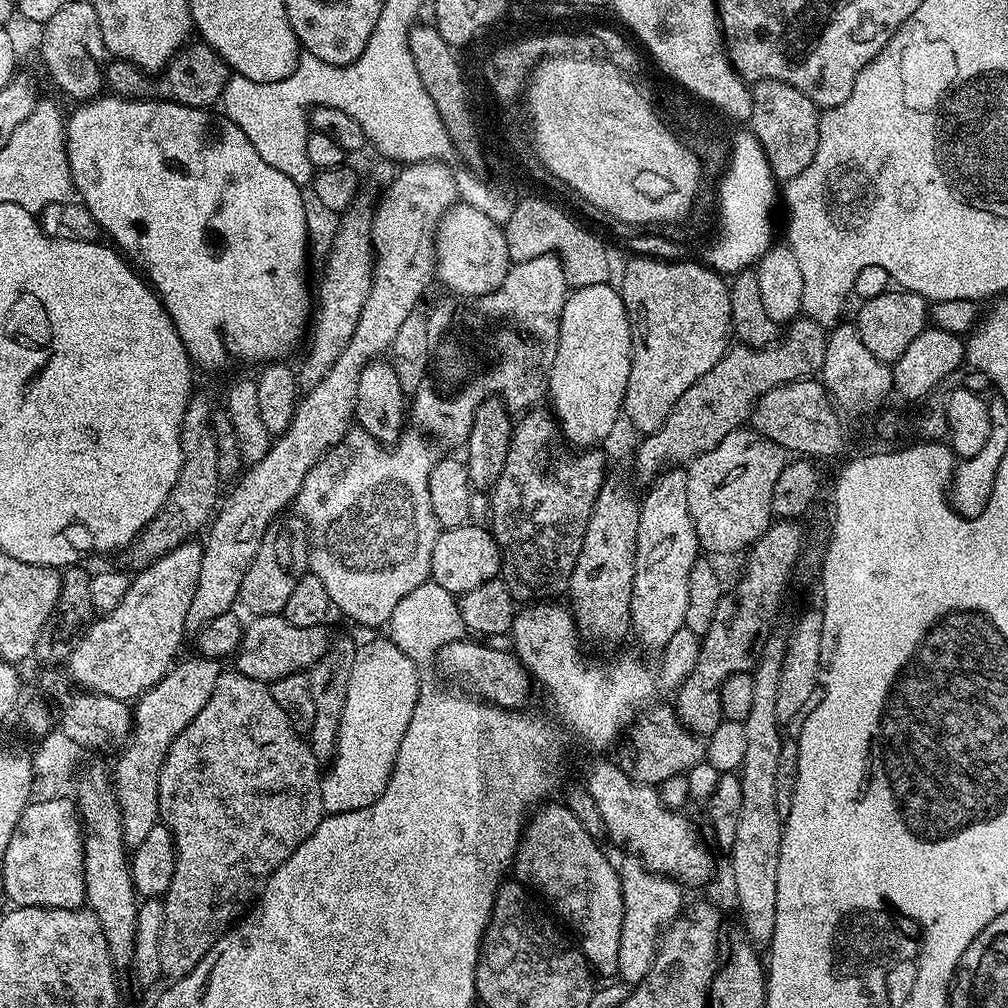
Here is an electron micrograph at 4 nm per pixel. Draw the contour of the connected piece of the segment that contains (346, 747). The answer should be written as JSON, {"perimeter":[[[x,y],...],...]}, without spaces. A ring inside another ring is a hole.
{"perimeter":[[[389,638],[361,643],[357,647],[356,658],[356,665],[350,670],[346,706],[342,706],[336,752],[322,776],[324,810],[328,814],[353,812],[370,806],[386,790],[402,734],[406,734],[406,726],[410,726],[410,714],[414,714],[414,706],[422,691],[421,670]]]}

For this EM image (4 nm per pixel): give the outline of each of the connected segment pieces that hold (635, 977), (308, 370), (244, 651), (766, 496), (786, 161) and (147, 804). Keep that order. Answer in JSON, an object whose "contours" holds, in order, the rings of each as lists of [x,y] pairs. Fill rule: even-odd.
{"contours":[[[[628,854],[623,858],[624,861],[619,861],[618,871],[622,886],[624,921],[622,934],[618,938],[615,975],[623,983],[635,986],[656,967],[656,950],[660,947],[660,938],[665,928],[677,919],[676,904],[683,902],[685,889],[669,876],[659,876],[657,872],[650,871],[636,856]]],[[[349,211],[341,219],[345,220],[341,222],[340,229],[337,230],[336,237],[332,240],[332,249],[328,252],[328,273],[320,282],[320,300],[318,296],[318,303],[314,308],[314,319],[310,324],[312,341],[308,344],[304,365],[299,365],[298,368],[298,383],[304,390],[318,386],[318,382],[322,382],[322,378],[326,378],[326,370],[330,370],[330,366],[334,366],[334,362],[338,362],[338,357],[342,354],[342,350],[346,350],[350,338],[354,335],[355,328],[358,327],[358,318],[362,318],[362,306],[366,306],[366,298],[370,294],[372,261],[374,259],[372,229],[369,217],[356,211]]],[[[283,615],[258,616],[249,621],[244,624],[244,633],[234,653],[235,671],[246,674],[246,678],[254,678],[261,680],[266,685],[271,685],[272,681],[278,678],[286,678],[295,672],[311,669],[312,665],[318,662],[318,658],[322,658],[322,654],[326,654],[329,650],[330,635],[328,636],[327,627],[294,626],[290,621],[284,619]]],[[[737,430],[687,465],[690,518],[705,553],[743,553],[764,535],[774,520],[774,482],[778,482],[785,463],[784,449],[770,438],[751,430]]],[[[758,80],[755,81],[752,88],[752,118],[750,129],[757,136],[762,149],[765,150],[766,158],[769,159],[770,170],[773,171],[777,181],[787,182],[798,178],[798,174],[802,174],[802,170],[806,170],[806,166],[810,166],[810,162],[818,150],[820,112],[816,104],[810,102],[810,98],[806,98],[806,94],[802,94],[802,90],[798,90],[786,82]]],[[[199,654],[182,660],[173,663],[172,669],[153,688],[145,688],[140,693],[132,713],[132,734],[115,757],[114,791],[122,818],[124,843],[129,849],[137,848],[158,823],[158,774],[162,770],[164,756],[174,738],[178,738],[178,734],[198,718],[202,706],[210,702],[210,694],[214,694],[214,686],[222,671],[221,661],[207,660]]]]}

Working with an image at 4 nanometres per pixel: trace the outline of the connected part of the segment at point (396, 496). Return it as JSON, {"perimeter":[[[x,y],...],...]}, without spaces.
{"perimeter":[[[359,426],[348,429],[348,433],[318,460],[314,467],[306,474],[294,501],[295,511],[304,519],[304,527],[308,529],[308,567],[311,575],[322,578],[322,586],[326,586],[326,594],[332,600],[333,609],[345,612],[356,624],[365,624],[368,628],[387,625],[394,612],[395,606],[410,594],[415,587],[422,586],[430,580],[430,558],[434,554],[434,542],[441,534],[441,526],[434,518],[434,510],[430,510],[430,470],[434,463],[434,455],[428,449],[428,444],[420,436],[401,435],[397,444],[391,445],[387,450],[385,445],[378,443],[366,430]]]}

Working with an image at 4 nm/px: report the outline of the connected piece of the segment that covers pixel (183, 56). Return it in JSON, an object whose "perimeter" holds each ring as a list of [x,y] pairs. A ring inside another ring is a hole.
{"perimeter":[[[203,42],[189,43],[177,52],[162,74],[143,72],[125,60],[113,59],[104,68],[104,82],[107,91],[114,96],[127,100],[169,100],[191,108],[211,109],[211,104],[221,103],[230,69],[225,60],[217,56],[216,51]]]}

